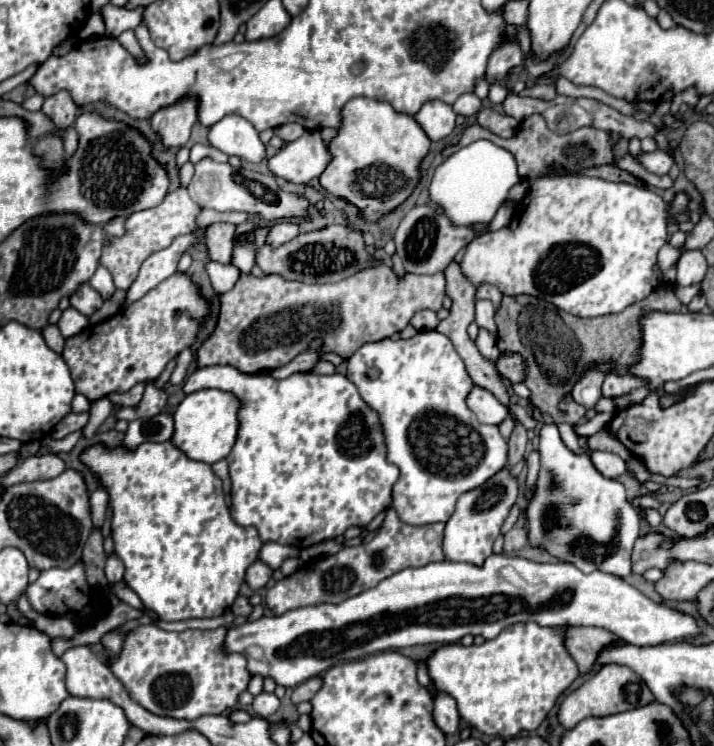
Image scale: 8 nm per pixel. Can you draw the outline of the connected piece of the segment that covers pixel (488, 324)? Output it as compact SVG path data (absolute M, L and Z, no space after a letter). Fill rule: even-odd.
M477 300L477 310L475 310L475 322L479 328L487 330L489 334L497 336L497 326L495 326L495 308L491 306L491 302L483 302L483 300Z

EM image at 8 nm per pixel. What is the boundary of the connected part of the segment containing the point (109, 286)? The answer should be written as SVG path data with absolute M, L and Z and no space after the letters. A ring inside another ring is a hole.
M99 266L99 268L95 270L95 274L91 276L89 284L91 284L91 288L95 288L105 300L115 292L113 278L111 278L111 274L109 274L109 270L107 270L105 266Z

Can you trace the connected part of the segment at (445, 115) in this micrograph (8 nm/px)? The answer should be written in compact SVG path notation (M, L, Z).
M429 100L421 106L421 110L413 116L417 124L425 130L425 134L433 140L439 142L445 136L449 136L455 128L455 112L449 104L439 102L439 100Z

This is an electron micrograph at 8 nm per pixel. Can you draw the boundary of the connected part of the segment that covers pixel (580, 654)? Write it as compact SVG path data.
M573 628L571 634L567 636L567 648L571 650L575 662L579 664L581 674L589 674L595 668L601 650L611 644L625 642L605 628Z

